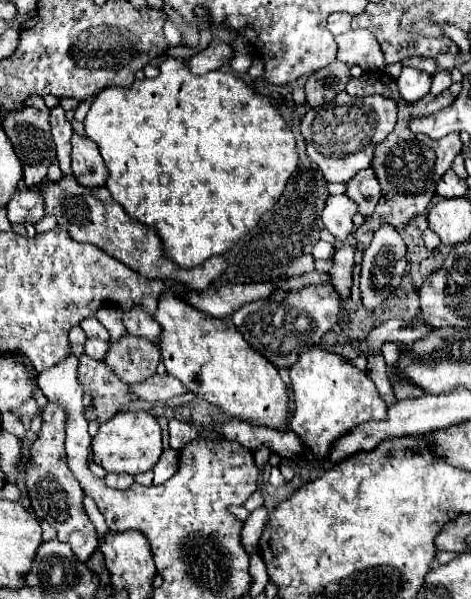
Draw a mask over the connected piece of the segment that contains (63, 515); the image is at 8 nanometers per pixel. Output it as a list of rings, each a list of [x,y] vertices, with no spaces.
[[[49,402],[43,410],[41,438],[31,446],[31,460],[27,464],[27,492],[31,498],[31,508],[37,518],[47,520],[57,530],[57,540],[71,544],[71,550],[81,562],[87,562],[89,556],[97,550],[97,532],[83,508],[83,490],[75,476],[71,474],[65,460],[65,420],[67,414],[63,406]]]

